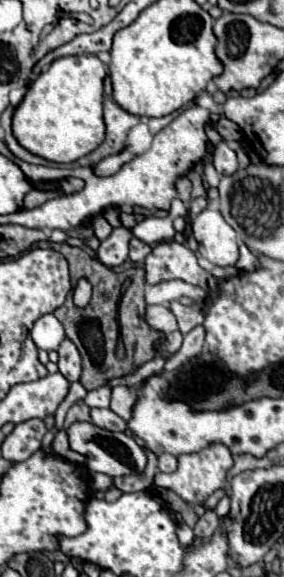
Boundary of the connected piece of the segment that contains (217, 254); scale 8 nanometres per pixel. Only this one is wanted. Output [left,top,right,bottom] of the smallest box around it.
[193,209,239,267]

